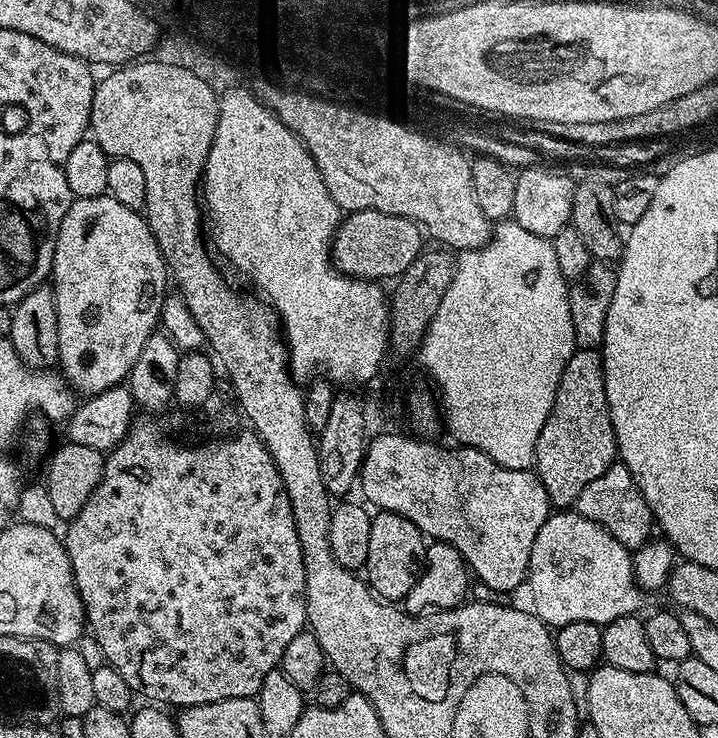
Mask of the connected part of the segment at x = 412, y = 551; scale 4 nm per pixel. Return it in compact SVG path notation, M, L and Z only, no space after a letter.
M377 511L370 522L370 550L366 550L363 571L368 572L366 583L381 600L402 602L410 594L418 575L418 565L423 561L426 537L402 514Z

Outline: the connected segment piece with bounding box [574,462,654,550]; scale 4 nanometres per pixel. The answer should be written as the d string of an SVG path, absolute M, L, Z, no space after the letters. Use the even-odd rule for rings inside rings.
M622 463L610 465L606 474L594 478L594 482L590 482L590 486L586 486L582 494L578 494L574 511L582 518L590 518L590 522L598 522L598 526L610 530L610 534L614 534L614 538L618 538L618 542L622 542L622 546L629 550L638 550L653 539L654 521L650 506L642 490L638 490L630 470L626 470Z

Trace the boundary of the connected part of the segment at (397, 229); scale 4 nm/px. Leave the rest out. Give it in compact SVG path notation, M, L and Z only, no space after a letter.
M369 208L349 212L341 219L336 237L332 240L332 262L343 276L373 282L391 281L401 276L406 266L410 266L410 262L420 256L425 247L424 240L426 236L421 225L410 218Z

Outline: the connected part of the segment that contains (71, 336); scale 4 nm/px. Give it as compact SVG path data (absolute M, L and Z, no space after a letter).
M107 194L73 199L58 230L50 287L58 314L58 364L65 379L78 392L85 392L83 395L89 398L129 379L142 346L160 324L168 284L168 265L147 219L137 209L122 206Z

